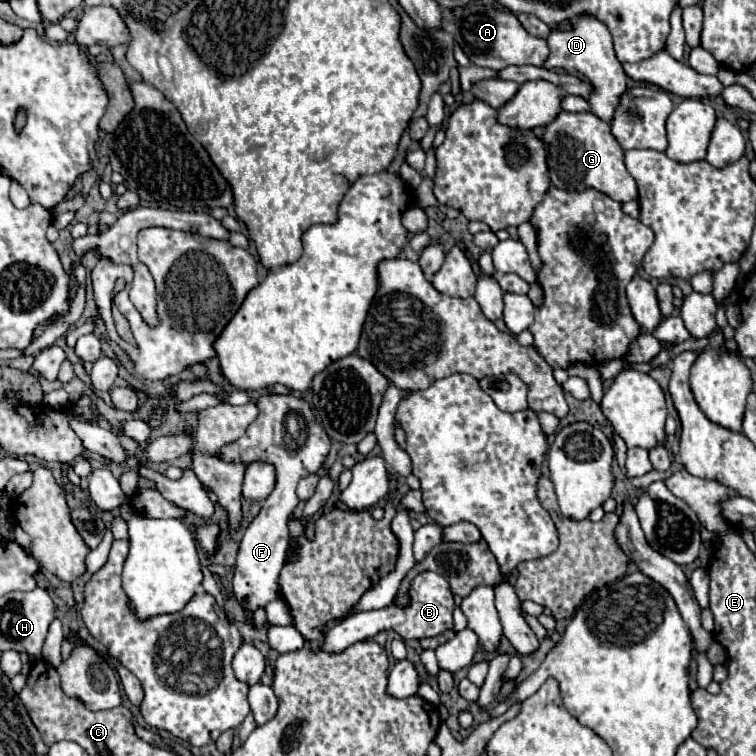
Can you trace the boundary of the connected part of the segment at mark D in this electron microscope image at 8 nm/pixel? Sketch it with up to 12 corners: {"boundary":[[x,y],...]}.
{"boundary":[[593,15],[547,37],[545,69],[565,69],[595,91],[591,113],[611,121],[627,89],[609,29]]}

